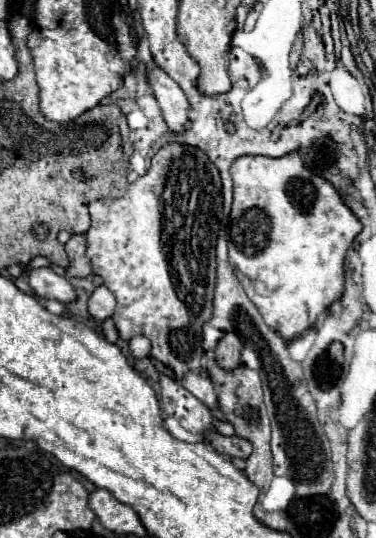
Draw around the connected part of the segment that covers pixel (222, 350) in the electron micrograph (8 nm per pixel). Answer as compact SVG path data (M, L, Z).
M226 332L224 338L216 346L216 362L222 370L230 372L240 366L240 350L242 342L234 332Z

